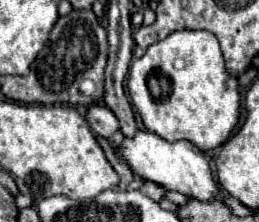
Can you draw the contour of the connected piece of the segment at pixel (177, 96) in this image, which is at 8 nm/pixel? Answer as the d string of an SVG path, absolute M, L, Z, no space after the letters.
M177 31L153 43L143 57L131 63L127 87L133 109L141 117L145 129L165 141L187 139L197 149L209 151L223 145L239 121L239 83L225 71L219 41L209 31Z

